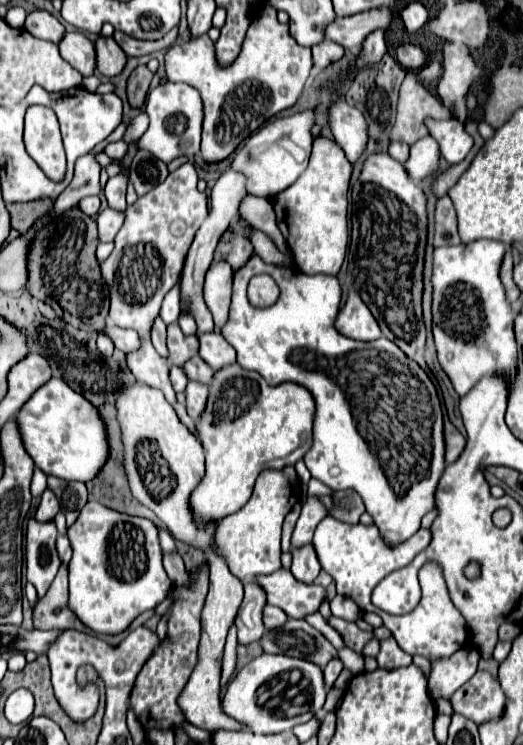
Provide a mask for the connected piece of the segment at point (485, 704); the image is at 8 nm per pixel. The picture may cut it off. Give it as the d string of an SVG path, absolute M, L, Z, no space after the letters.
M476 672L458 692L452 694L454 712L474 720L476 724L502 718L506 696L496 678L488 672Z

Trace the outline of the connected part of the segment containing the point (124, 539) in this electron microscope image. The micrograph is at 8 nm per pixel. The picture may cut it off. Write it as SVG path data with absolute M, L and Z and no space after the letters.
M88 502L80 512L78 520L70 526L68 538L72 542L72 560L70 560L70 610L94 632L118 634L124 632L130 622L144 610L152 610L164 598L172 582L162 566L162 550L158 544L158 528L146 518L134 518L108 510L98 502Z

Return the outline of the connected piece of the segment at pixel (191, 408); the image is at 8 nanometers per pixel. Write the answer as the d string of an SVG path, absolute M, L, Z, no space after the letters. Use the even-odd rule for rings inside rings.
M188 382L186 386L186 410L192 420L198 420L208 398L208 386L202 382Z

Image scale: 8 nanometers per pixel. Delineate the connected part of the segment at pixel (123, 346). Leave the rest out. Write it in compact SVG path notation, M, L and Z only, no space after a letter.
M106 324L104 330L100 330L100 334L108 336L114 342L114 346L118 350L122 350L122 352L132 352L132 350L136 350L140 346L140 340L138 340L136 330L124 330L124 328Z

